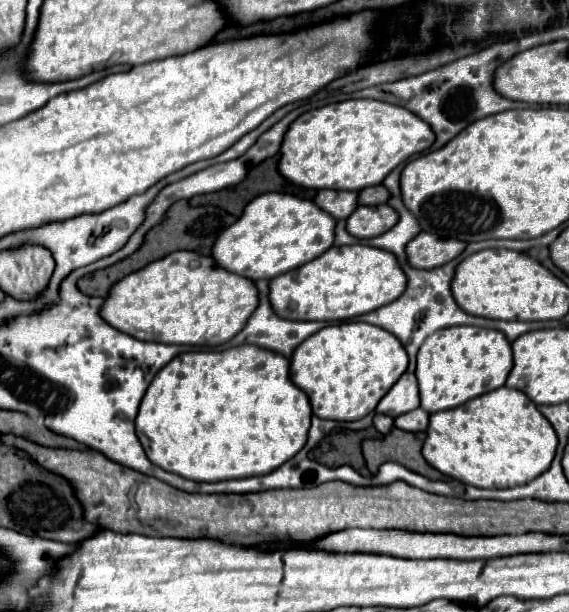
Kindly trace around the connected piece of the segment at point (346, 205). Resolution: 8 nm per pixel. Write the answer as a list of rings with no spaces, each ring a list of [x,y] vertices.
[[[320,190],[314,198],[314,202],[332,214],[336,220],[346,220],[356,208],[356,192],[348,190]]]

